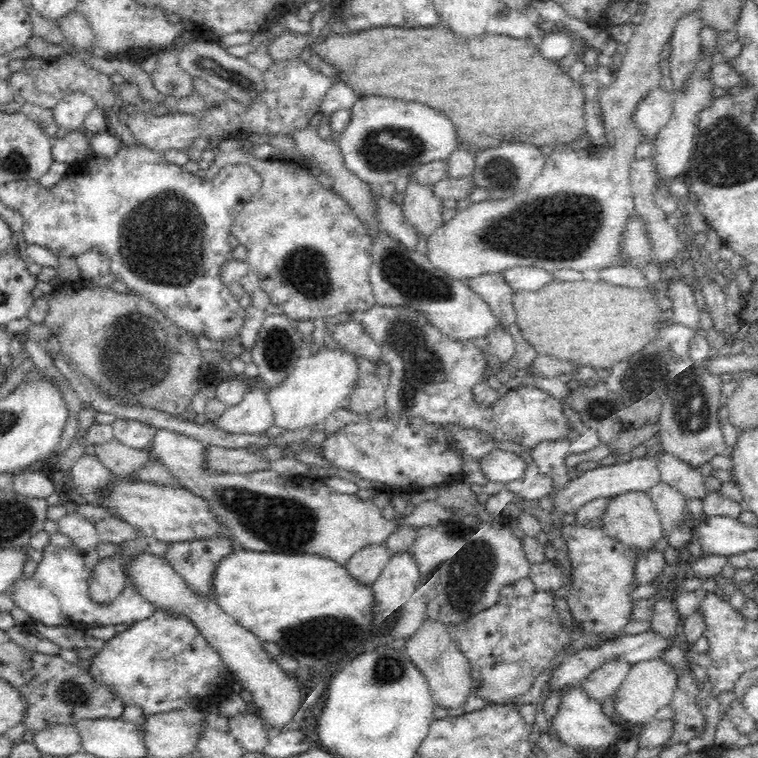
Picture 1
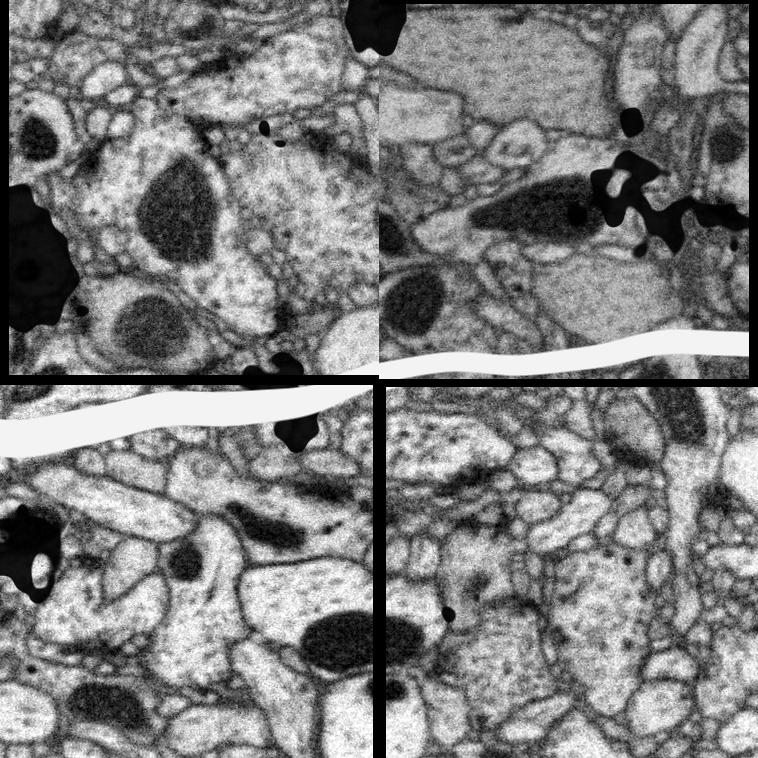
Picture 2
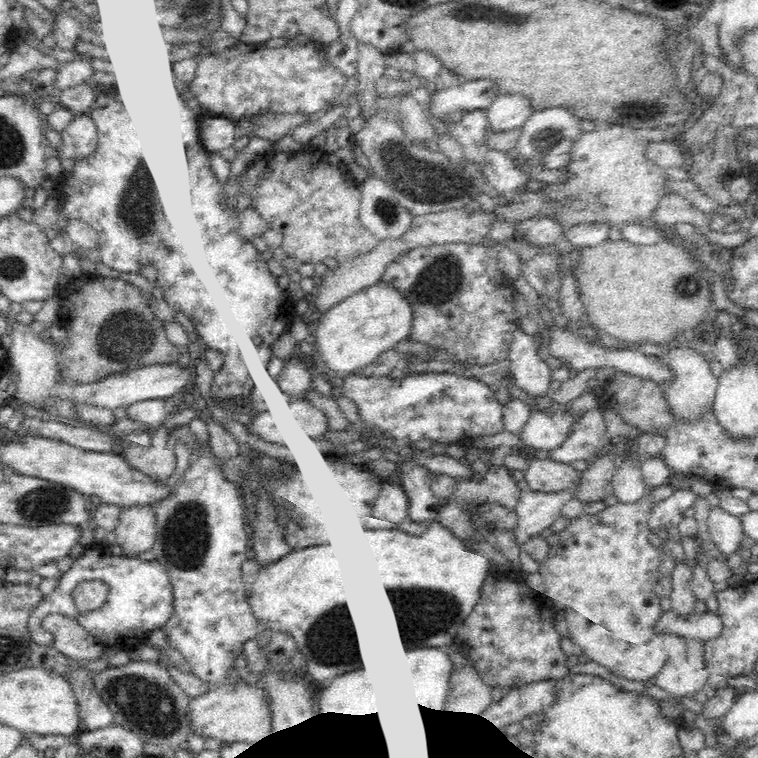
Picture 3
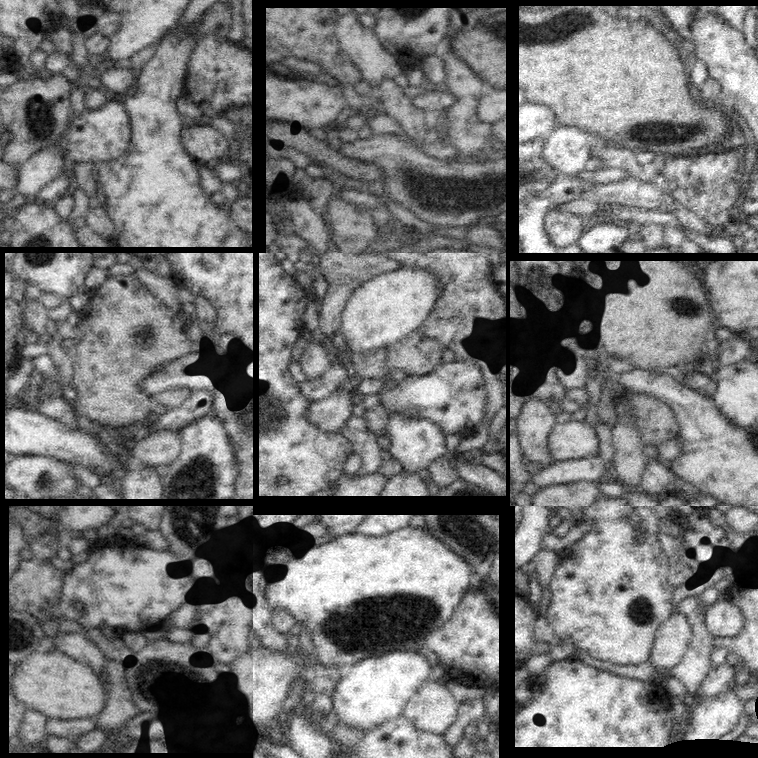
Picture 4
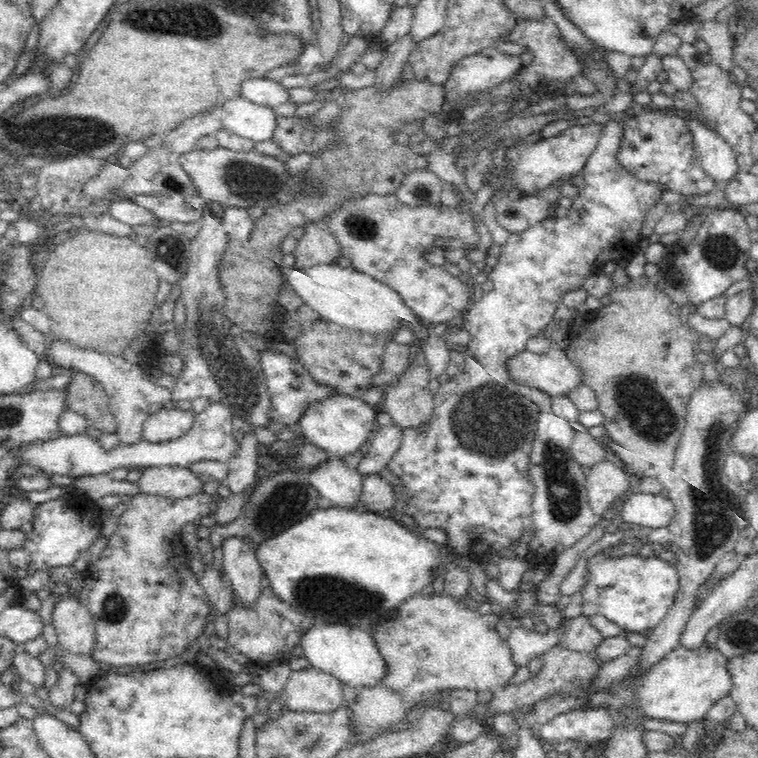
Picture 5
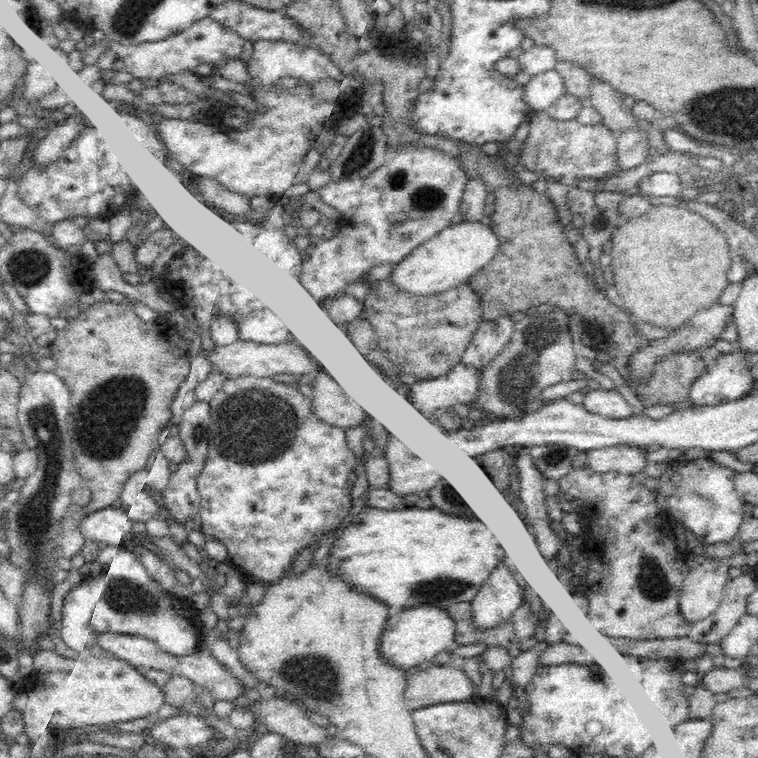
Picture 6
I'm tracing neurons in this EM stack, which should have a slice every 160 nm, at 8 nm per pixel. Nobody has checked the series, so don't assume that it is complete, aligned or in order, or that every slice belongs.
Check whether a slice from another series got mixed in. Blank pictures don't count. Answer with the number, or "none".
none

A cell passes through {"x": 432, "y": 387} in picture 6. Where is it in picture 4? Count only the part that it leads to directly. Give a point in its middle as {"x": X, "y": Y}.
{"x": 416, "y": 440}

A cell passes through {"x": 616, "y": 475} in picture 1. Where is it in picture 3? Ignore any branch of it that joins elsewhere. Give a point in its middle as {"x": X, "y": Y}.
{"x": 536, "y": 511}

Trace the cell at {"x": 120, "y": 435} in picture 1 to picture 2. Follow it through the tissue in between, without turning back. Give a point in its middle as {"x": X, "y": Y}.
{"x": 152, "y": 444}

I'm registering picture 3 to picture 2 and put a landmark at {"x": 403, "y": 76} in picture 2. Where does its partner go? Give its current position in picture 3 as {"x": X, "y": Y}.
{"x": 416, "y": 72}

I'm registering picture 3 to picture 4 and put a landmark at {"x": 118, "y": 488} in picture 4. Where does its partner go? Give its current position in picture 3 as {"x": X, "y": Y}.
{"x": 115, "y": 505}

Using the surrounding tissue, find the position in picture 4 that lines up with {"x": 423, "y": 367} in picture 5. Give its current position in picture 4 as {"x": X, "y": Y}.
{"x": 331, "y": 363}

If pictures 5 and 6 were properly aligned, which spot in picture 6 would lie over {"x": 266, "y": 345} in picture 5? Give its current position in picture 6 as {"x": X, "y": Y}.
{"x": 496, "y": 330}

